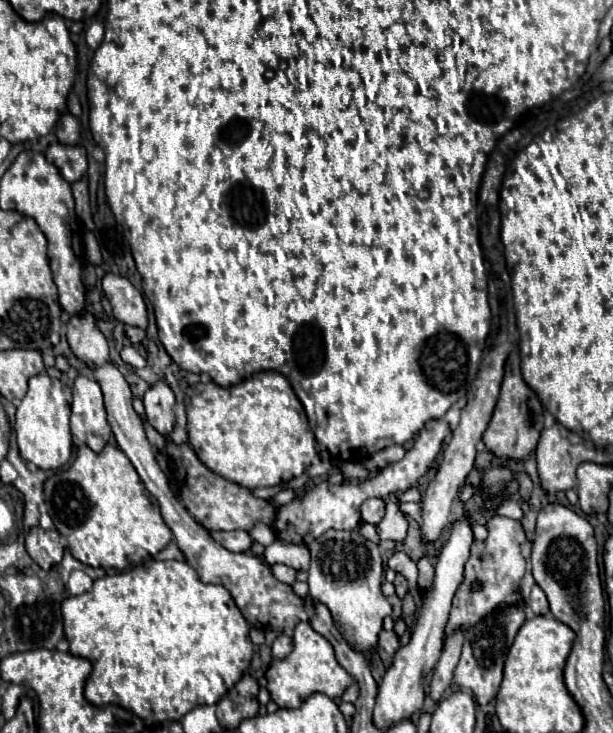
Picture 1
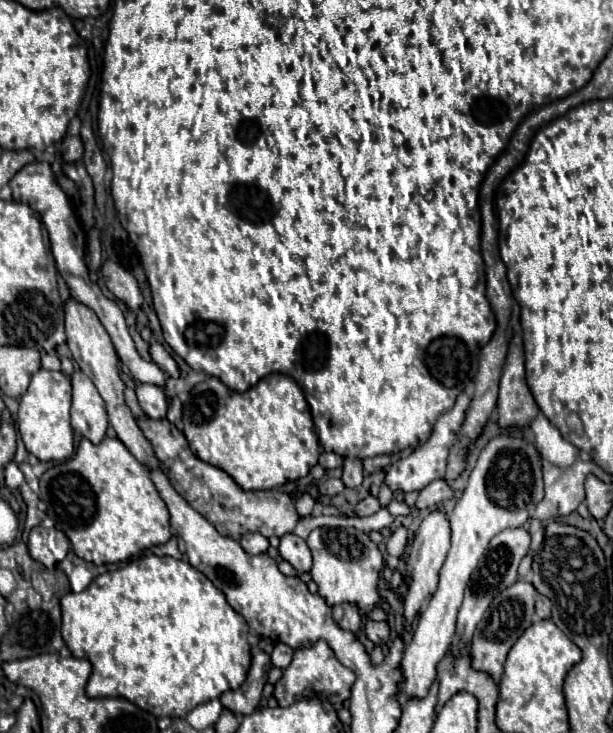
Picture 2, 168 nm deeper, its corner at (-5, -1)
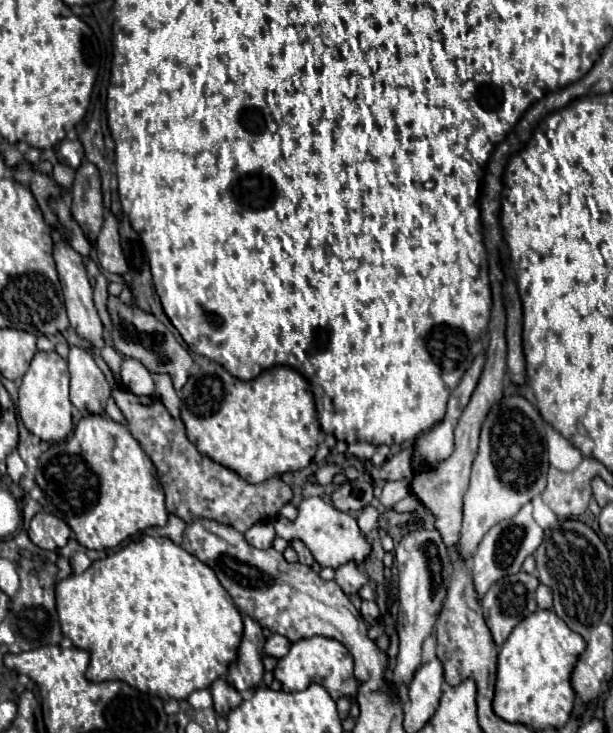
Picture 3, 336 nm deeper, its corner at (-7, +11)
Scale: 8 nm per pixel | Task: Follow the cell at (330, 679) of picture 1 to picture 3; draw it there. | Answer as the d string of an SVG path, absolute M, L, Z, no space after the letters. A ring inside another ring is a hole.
M314 636L306 640L298 640L292 644L290 652L278 660L274 668L274 678L282 682L284 692L300 692L308 688L312 682L322 684L334 700L342 696L354 696L356 694L356 678L352 674L354 660L352 654L334 638L324 638L324 636Z

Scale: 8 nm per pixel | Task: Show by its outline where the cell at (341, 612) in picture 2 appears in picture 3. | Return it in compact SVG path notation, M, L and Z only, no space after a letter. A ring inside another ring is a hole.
M352 562L340 566L336 570L336 578L334 580L342 588L342 592L348 594L348 596L350 594L358 594L358 590L368 584L368 576L356 564L352 564Z

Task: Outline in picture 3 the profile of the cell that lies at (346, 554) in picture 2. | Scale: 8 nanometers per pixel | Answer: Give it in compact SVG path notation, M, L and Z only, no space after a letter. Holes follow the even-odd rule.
M304 498L302 504L298 506L298 518L294 522L288 522L284 518L276 518L274 530L278 536L282 536L288 542L294 538L300 538L310 548L314 560L322 568L334 568L336 570L338 566L348 564L348 562L358 564L372 554L372 546L366 540L366 536L362 534L362 530L358 528L356 518L336 510L332 504L324 502L322 498Z

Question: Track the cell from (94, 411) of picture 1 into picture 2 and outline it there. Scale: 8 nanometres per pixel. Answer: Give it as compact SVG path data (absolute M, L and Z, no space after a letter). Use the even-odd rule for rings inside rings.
M80 368L74 370L70 380L72 380L72 408L70 408L72 428L90 442L98 444L106 436L108 428L104 400L98 394L94 382Z

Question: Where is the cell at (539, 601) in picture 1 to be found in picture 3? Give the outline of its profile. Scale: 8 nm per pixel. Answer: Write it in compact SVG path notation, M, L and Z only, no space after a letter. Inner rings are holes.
M540 584L536 590L536 602L538 602L538 608L550 610L552 608L552 590L548 586Z

